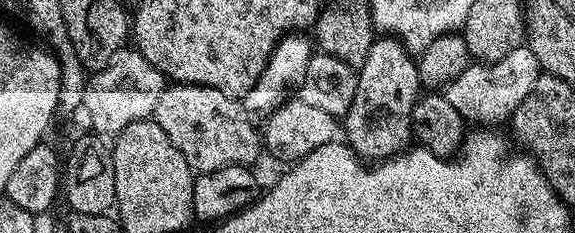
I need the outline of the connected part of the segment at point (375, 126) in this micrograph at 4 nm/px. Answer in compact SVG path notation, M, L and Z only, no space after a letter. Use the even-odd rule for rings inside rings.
M393 36L375 37L372 48L368 52L368 60L357 67L358 87L352 100L352 108L344 115L344 138L351 150L363 160L385 160L403 153L411 145L412 131L410 117L412 108L420 97L418 80L418 64L409 50Z

